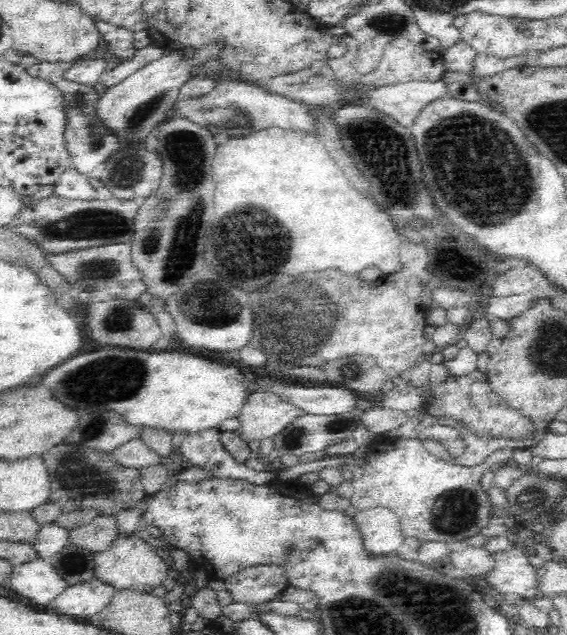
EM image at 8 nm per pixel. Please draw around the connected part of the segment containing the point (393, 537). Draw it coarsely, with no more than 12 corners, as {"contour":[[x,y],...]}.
{"contour":[[378,505],[353,518],[370,553],[396,555],[407,541],[399,517]]}

